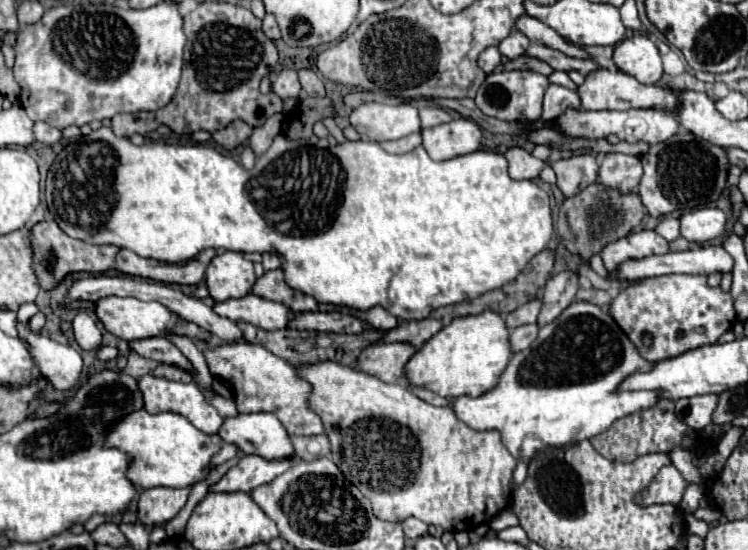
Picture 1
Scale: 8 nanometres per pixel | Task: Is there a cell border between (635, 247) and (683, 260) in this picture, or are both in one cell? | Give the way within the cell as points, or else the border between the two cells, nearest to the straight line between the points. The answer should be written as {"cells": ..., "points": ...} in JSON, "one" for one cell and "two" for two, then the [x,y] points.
{"cells":"two","points":[[609,272],[615,272],[615,270],[618,270],[618,267],[623,262],[629,260],[640,260],[654,255],[665,255],[666,253],[671,252]]}

